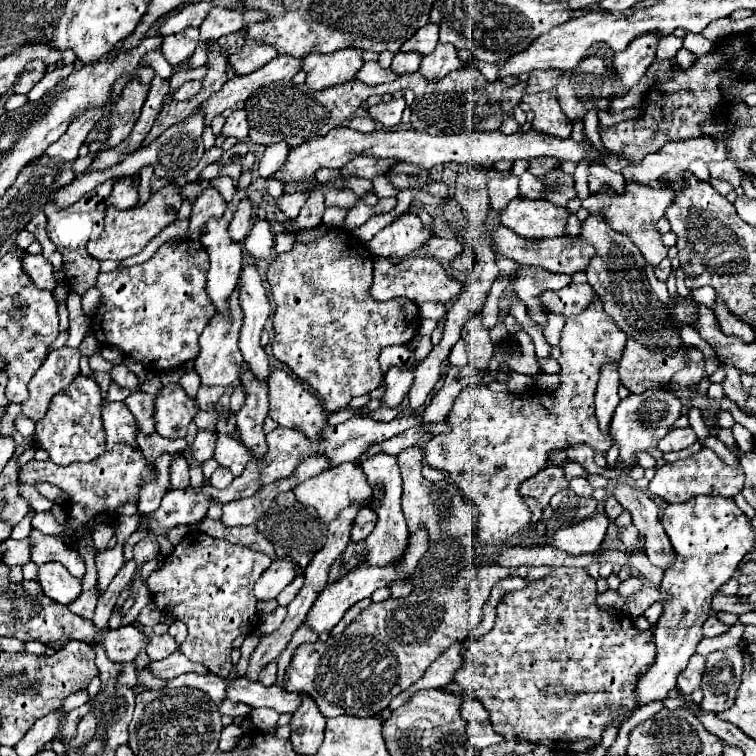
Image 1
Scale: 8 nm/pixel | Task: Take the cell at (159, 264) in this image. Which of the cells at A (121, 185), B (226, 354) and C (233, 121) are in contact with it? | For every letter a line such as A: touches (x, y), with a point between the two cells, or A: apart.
A: apart
B: touches (200, 334)
C: apart

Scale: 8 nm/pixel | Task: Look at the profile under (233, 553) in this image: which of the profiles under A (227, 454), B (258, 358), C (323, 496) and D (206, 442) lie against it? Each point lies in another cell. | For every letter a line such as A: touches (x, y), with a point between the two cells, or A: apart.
A: apart
B: apart
C: apart
D: apart

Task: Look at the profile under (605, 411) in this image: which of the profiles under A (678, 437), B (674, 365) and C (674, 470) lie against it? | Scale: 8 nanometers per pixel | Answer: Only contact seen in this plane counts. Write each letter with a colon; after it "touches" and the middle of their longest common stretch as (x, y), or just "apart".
A: apart
B: touches (618, 375)
C: apart

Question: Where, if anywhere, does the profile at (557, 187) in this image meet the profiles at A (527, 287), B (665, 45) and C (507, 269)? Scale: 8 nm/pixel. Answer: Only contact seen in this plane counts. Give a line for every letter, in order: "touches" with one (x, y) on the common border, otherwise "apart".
A: apart
B: apart
C: apart

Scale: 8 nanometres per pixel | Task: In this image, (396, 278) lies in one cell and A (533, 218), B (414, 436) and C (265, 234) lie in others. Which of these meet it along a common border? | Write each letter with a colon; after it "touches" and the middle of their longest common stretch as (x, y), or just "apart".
A: apart
B: apart
C: apart

